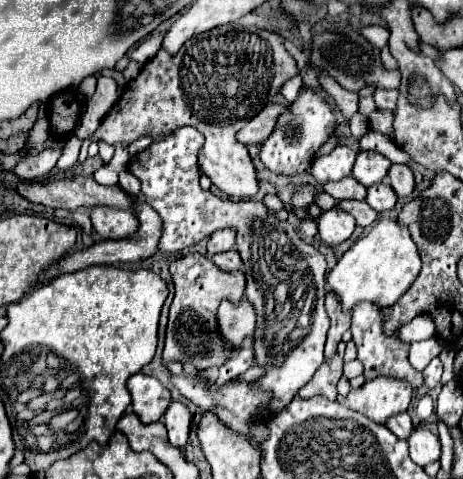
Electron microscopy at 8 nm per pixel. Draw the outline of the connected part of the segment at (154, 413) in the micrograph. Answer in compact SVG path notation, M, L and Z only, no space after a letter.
M136 373L128 379L128 391L132 395L132 409L142 423L158 421L172 401L170 391L156 377L144 373Z

